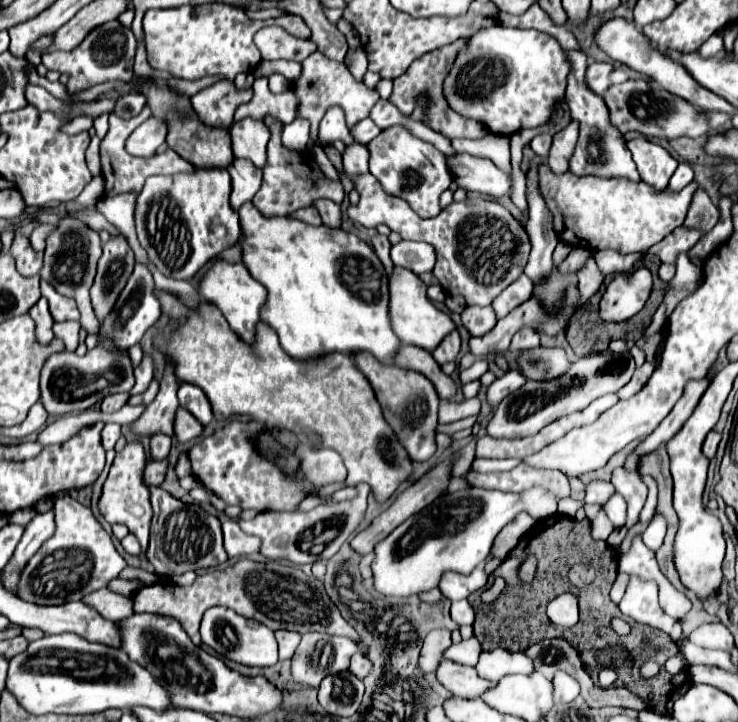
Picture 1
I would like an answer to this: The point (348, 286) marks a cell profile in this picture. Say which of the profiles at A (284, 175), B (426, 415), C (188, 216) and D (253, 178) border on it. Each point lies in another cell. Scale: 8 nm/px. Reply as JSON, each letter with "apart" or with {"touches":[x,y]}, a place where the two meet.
{"A":{"touches":[264,213]},"B":{"touches":[372,355]},"C":{"touches":[239,226]},"D":{"touches":[243,204]}}

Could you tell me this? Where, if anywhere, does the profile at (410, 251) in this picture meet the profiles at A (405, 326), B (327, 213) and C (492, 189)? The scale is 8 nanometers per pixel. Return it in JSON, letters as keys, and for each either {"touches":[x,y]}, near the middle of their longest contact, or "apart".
{"A":{"touches":[407,268]},"B":"apart","C":"apart"}

